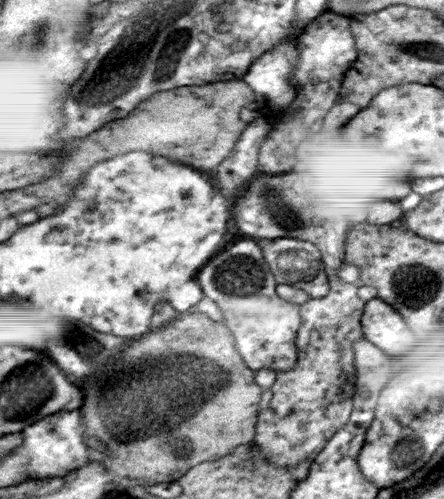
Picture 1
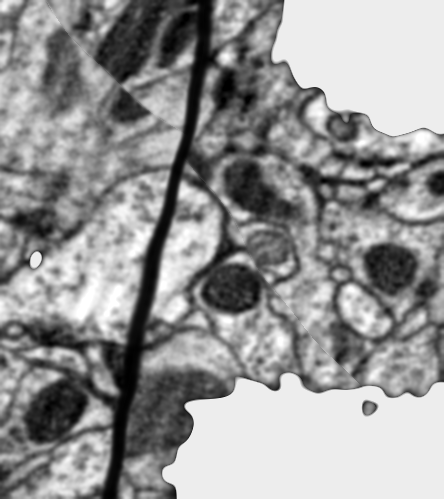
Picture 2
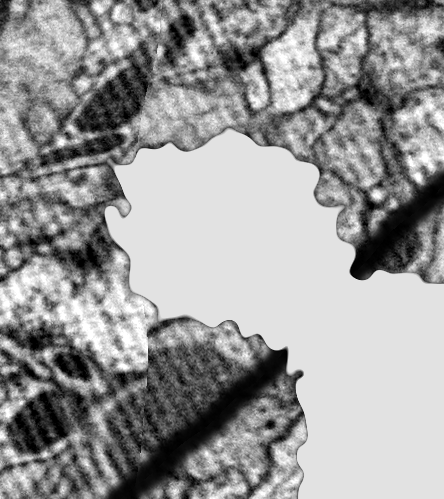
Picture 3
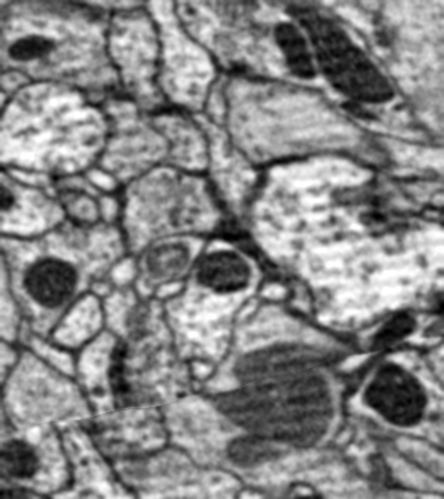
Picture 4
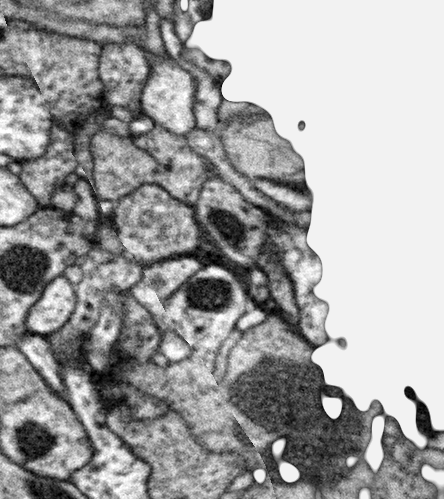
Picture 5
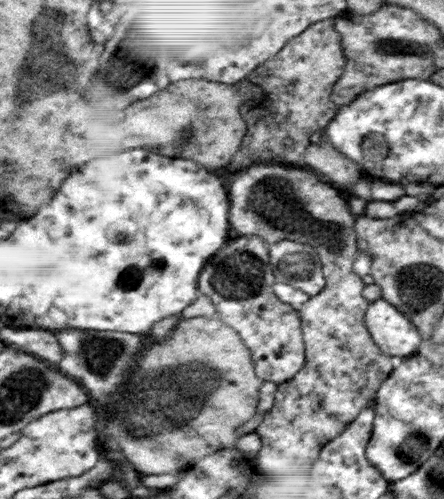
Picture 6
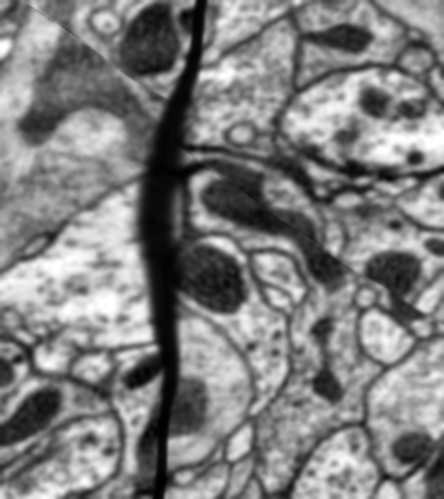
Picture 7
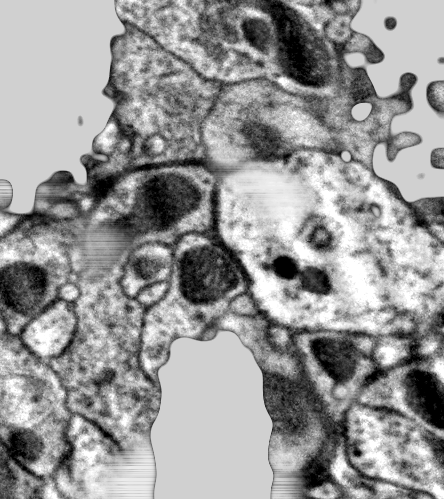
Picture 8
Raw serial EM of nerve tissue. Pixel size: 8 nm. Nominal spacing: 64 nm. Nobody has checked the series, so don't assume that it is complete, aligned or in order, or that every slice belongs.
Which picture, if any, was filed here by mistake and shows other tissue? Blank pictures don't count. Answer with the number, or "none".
none

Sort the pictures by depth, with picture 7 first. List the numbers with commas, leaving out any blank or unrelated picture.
7, 8, 6, 2, 1, 4, 3, 5

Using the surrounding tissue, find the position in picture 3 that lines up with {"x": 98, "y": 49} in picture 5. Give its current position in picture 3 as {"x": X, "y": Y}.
{"x": 367, "y": 23}

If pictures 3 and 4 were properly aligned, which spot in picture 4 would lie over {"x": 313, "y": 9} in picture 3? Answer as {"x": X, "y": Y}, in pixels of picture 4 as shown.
{"x": 161, "y": 14}

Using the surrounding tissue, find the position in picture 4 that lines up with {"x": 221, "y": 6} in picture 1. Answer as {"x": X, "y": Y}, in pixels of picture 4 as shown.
{"x": 243, "y": 1}

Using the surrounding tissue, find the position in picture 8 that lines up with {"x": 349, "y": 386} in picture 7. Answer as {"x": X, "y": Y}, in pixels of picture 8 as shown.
{"x": 80, "y": 380}

